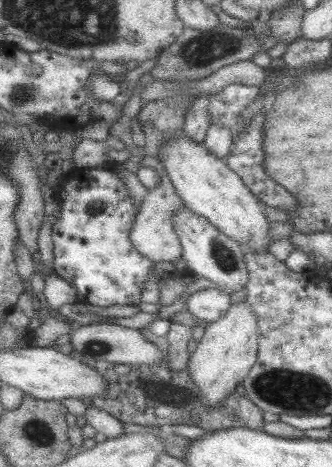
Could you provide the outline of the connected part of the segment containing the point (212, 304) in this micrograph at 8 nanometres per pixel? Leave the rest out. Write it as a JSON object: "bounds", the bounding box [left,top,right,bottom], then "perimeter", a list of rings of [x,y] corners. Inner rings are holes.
{"bounds":[187,288,232,324],"perimeter":[[[220,288],[198,290],[187,300],[188,311],[207,324],[218,321],[232,307],[230,293]]]}

